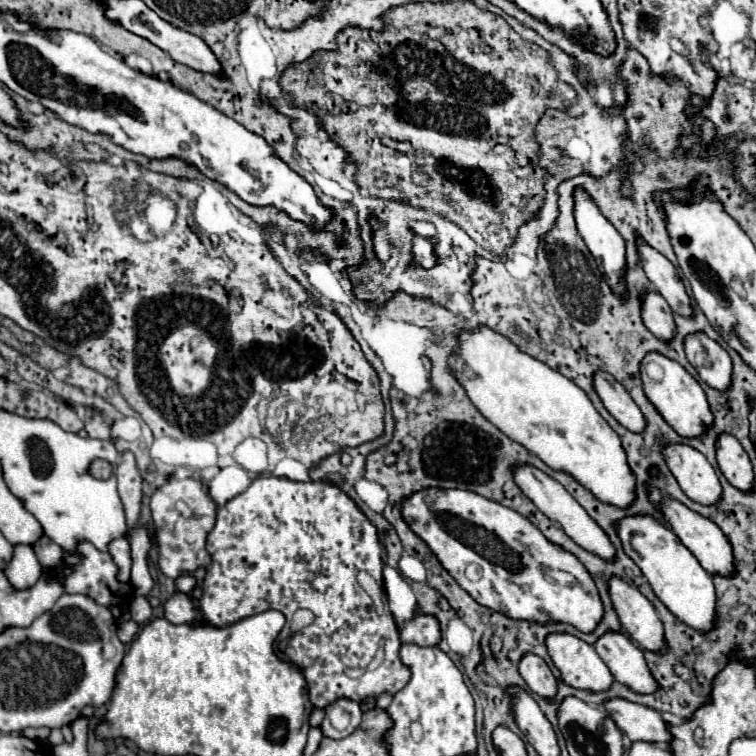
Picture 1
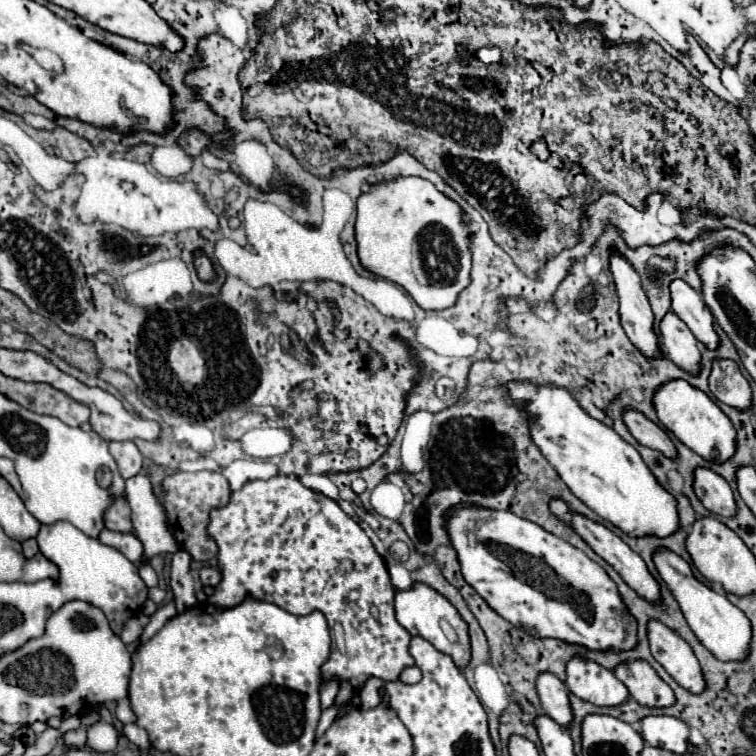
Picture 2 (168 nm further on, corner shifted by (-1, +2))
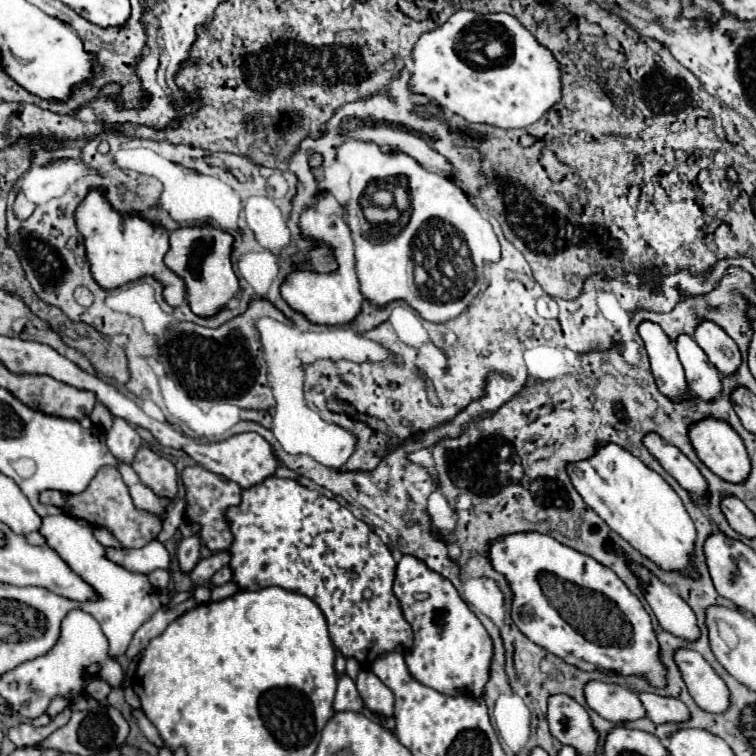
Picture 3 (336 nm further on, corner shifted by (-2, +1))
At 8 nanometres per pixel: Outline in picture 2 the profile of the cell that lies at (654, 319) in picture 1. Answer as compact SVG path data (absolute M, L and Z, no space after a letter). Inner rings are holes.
M667 313L659 325L661 329L661 345L667 357L687 373L699 373L701 349L687 325L675 313Z

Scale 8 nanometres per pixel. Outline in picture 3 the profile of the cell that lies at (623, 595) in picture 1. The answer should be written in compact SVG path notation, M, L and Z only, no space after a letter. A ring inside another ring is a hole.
M678 648L674 660L690 696L702 710L718 714L728 708L728 686L696 650Z

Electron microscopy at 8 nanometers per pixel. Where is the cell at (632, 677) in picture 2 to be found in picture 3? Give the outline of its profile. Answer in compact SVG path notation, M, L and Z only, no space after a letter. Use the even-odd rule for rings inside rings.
M640 692L638 698L646 708L646 716L656 724L688 720L688 708L678 698L650 694L650 692Z

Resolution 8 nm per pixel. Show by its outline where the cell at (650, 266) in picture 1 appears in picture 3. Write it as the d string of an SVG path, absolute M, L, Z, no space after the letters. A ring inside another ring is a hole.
M712 320L698 322L694 340L706 352L708 360L718 368L720 374L732 374L740 366L742 356L736 342Z

